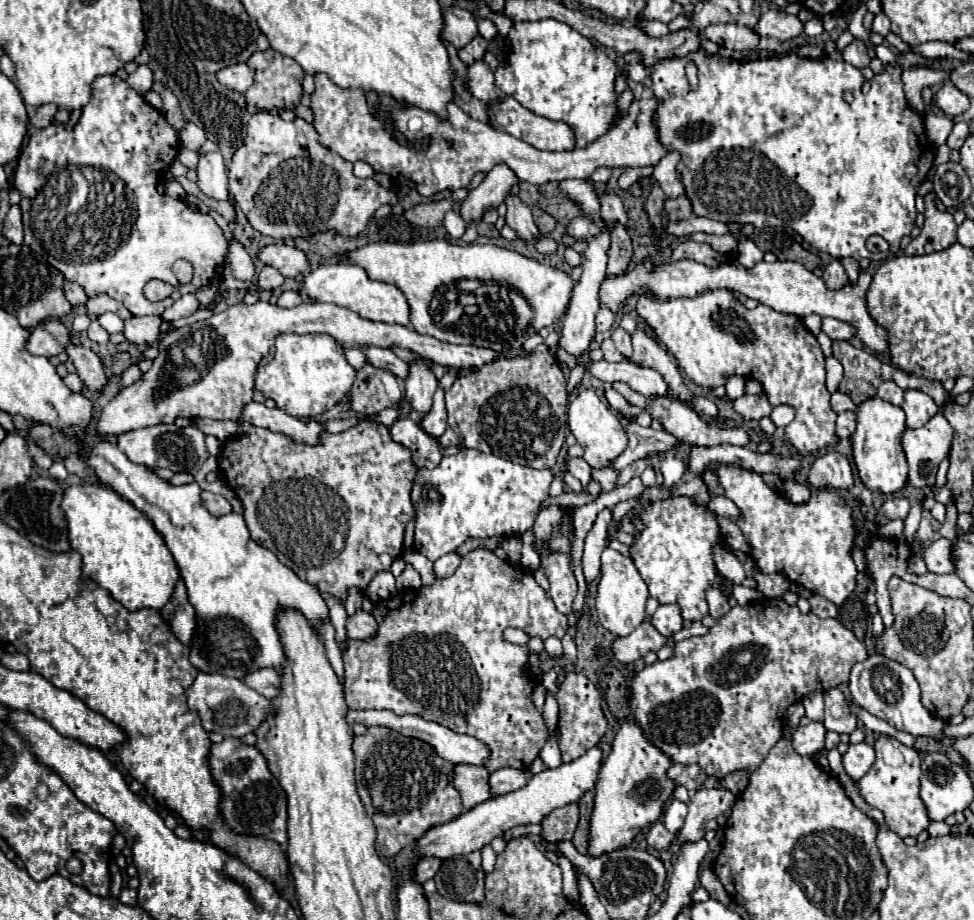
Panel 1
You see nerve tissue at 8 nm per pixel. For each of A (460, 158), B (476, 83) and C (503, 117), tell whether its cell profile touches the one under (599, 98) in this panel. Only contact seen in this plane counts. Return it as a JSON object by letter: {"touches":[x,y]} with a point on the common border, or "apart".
{"A":{"touches":[602,135]},"B":{"touches":[497,86]},"C":{"touches":[545,117]}}

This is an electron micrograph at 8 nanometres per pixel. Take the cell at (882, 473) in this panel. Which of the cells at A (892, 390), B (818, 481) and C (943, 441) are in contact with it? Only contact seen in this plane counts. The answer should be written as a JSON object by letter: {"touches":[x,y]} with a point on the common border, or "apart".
{"A":{"touches":[887,401]},"B":{"touches":[853,468]},"C":{"touches":[904,456]}}

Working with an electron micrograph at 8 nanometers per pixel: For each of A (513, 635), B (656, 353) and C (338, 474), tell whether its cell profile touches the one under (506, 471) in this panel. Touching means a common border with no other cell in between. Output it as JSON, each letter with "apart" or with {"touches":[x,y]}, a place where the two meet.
{"A":"apart","B":"apart","C":{"touches":[410,493]}}

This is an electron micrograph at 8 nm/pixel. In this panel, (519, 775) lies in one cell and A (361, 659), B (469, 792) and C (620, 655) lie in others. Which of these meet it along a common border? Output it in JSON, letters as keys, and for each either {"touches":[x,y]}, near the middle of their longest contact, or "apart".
{"A":{"touches":[509,767]},"B":{"touches":[490,785]},"C":"apart"}

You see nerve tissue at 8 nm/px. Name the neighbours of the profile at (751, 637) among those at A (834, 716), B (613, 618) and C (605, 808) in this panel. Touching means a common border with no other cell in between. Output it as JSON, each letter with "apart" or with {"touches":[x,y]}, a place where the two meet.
{"A":{"touches":[832,687]},"B":"apart","C":{"touches":[650,742]}}

